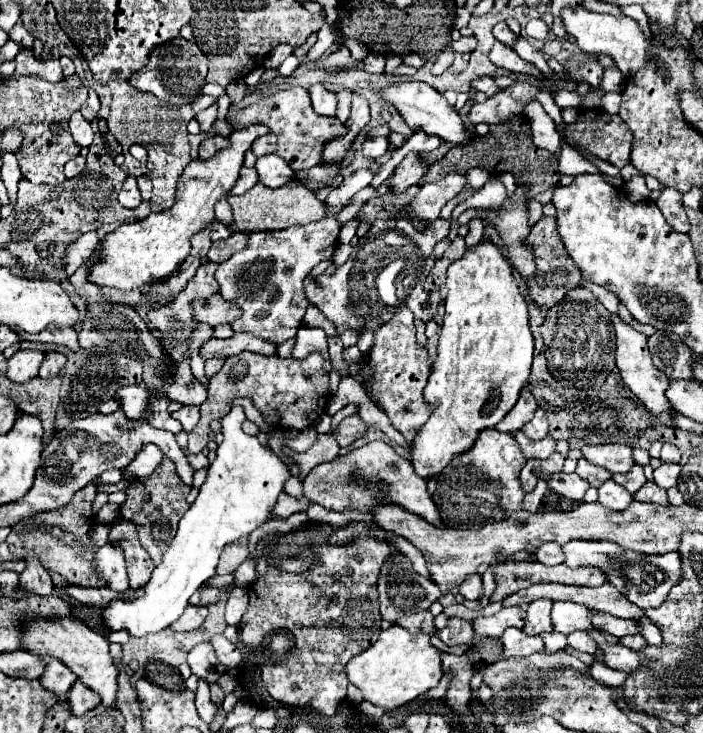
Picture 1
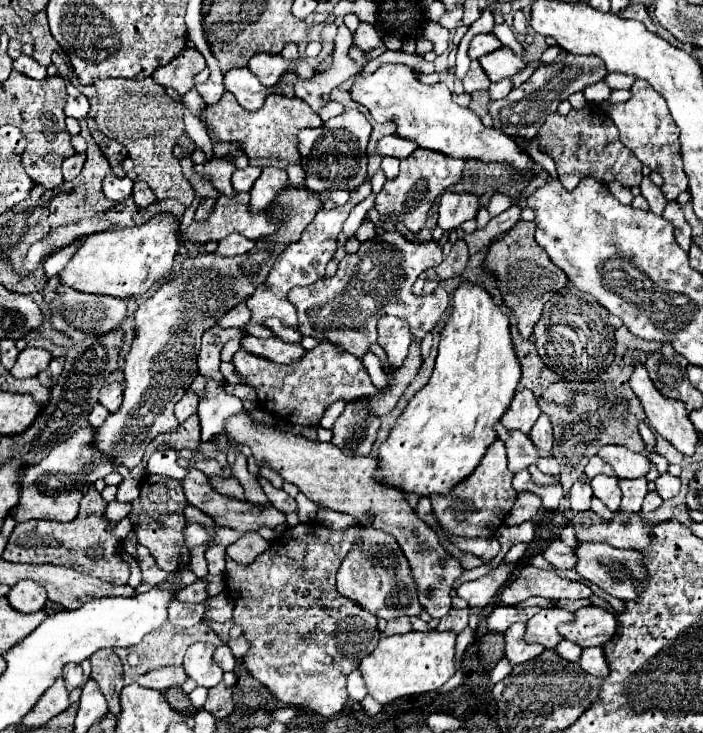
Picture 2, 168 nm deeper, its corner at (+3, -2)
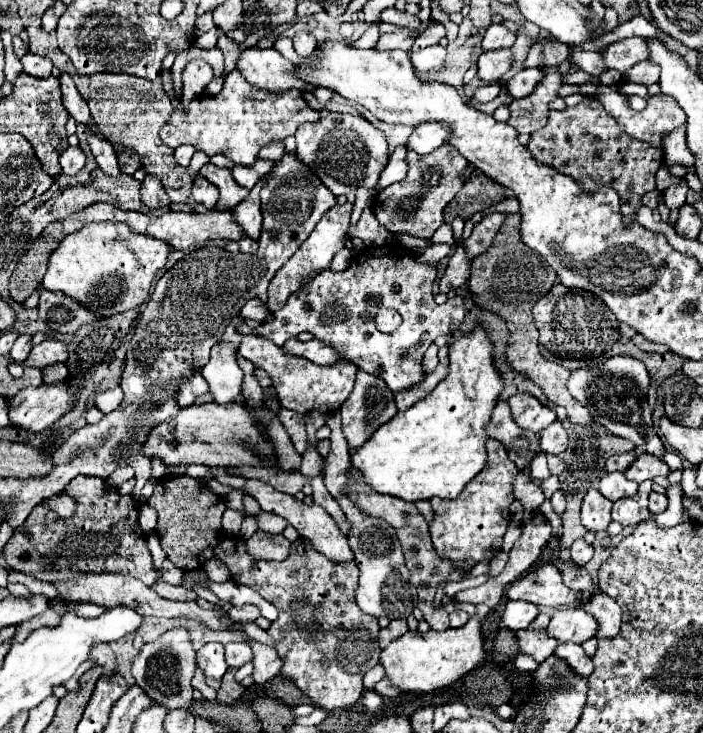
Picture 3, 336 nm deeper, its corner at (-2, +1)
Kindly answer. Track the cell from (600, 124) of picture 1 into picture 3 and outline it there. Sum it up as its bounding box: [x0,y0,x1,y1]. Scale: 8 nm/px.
[528,97,662,225]

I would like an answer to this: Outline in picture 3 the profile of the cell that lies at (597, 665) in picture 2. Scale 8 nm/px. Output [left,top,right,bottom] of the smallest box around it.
[554,643,594,677]

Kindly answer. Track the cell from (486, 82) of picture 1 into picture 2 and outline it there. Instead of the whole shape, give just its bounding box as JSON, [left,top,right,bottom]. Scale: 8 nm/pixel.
[489,78,511,100]

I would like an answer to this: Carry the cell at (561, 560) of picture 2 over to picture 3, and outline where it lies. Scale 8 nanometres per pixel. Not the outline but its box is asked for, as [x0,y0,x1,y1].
[572,539,594,565]

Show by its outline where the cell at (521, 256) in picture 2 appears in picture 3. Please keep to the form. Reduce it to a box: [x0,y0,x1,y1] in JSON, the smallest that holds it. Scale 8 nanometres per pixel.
[468,213,592,425]

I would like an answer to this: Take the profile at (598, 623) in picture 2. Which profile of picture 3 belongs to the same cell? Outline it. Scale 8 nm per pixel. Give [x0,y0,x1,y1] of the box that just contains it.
[584,593,622,639]

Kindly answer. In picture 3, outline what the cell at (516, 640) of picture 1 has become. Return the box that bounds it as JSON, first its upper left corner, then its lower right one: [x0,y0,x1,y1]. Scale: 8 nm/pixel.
[518,613,558,663]

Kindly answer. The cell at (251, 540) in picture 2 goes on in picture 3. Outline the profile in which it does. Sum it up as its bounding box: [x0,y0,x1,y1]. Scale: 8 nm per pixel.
[248,531,290,561]

